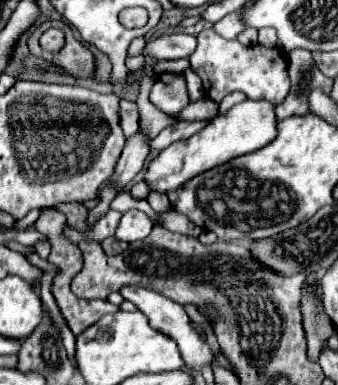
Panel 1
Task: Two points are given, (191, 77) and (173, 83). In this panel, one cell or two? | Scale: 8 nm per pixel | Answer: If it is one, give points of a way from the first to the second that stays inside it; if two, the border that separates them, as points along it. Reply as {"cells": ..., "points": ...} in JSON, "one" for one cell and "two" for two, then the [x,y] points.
{"cells":"two","points":[[183,74],[186,78],[187,91],[189,94],[189,103]]}

